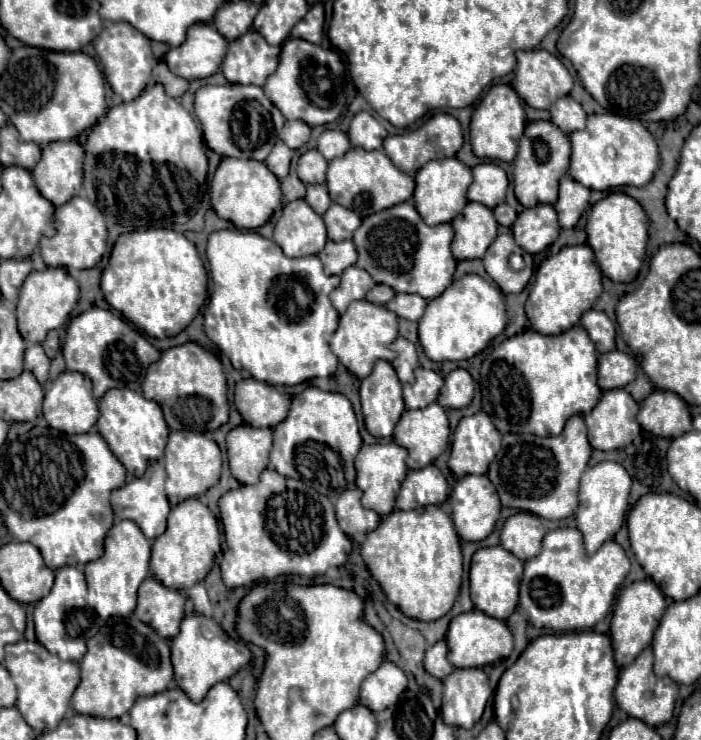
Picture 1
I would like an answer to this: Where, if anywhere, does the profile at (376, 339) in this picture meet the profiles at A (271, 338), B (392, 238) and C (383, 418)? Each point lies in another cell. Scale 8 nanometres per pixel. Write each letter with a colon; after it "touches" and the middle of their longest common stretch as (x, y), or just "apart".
A: touches (330, 339)
B: apart
C: touches (373, 364)

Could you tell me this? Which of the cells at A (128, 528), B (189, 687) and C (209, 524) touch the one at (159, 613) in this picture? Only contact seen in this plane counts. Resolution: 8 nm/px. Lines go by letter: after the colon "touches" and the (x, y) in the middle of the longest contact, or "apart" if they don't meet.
A: touches (137, 594)
B: touches (179, 629)
C: touches (162, 583)

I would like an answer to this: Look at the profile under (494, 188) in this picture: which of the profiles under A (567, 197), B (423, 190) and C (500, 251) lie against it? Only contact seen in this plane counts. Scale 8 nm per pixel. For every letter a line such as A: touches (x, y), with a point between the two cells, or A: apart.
A: apart
B: touches (469, 185)
C: apart

